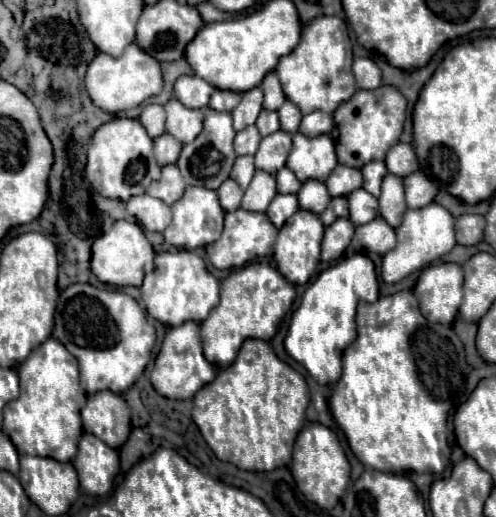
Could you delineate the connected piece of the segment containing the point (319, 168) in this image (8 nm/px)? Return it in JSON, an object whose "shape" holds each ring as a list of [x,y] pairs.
{"shape":[[[299,132],[293,134],[293,150],[287,158],[287,166],[295,172],[295,176],[305,180],[321,180],[325,182],[329,172],[337,166],[335,144],[327,134],[307,138]]]}

